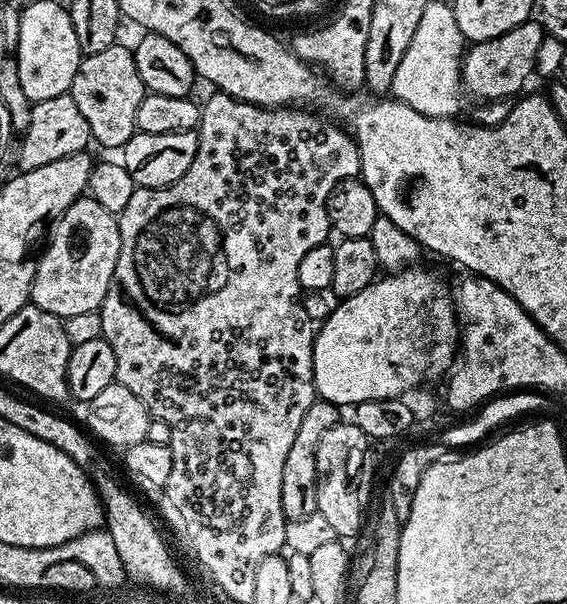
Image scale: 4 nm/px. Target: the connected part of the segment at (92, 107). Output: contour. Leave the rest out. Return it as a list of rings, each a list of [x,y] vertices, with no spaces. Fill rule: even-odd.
[[[122,42],[110,44],[105,50],[101,50],[92,56],[83,56],[79,62],[79,69],[71,83],[69,95],[73,102],[81,109],[81,114],[85,117],[85,122],[89,122],[92,141],[103,148],[122,149],[125,142],[135,135],[135,119],[137,118],[137,106],[141,106],[145,89],[141,82],[141,74],[137,74],[137,62],[135,61],[134,51],[130,47],[126,48]]]

